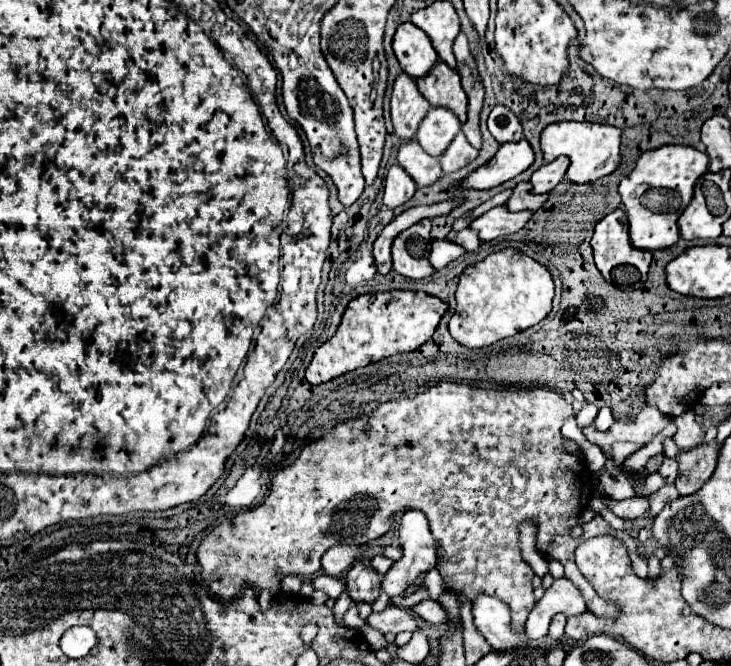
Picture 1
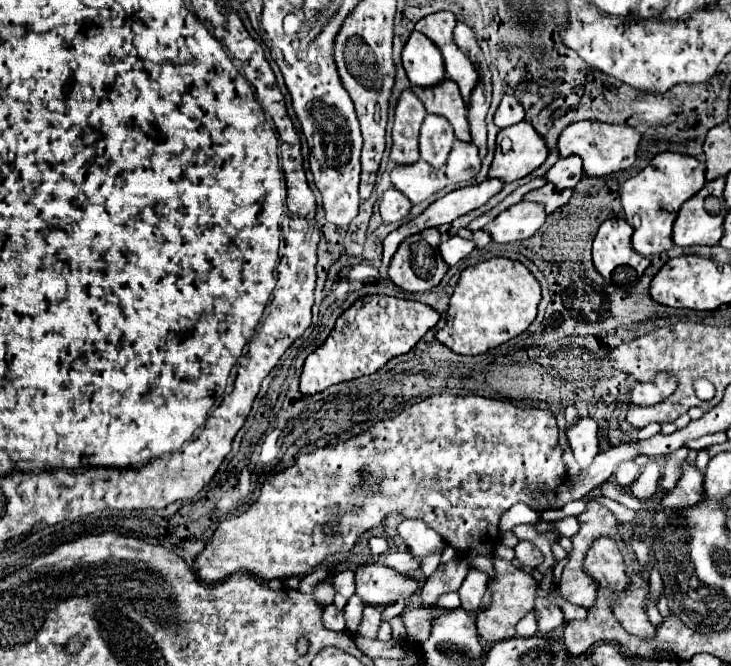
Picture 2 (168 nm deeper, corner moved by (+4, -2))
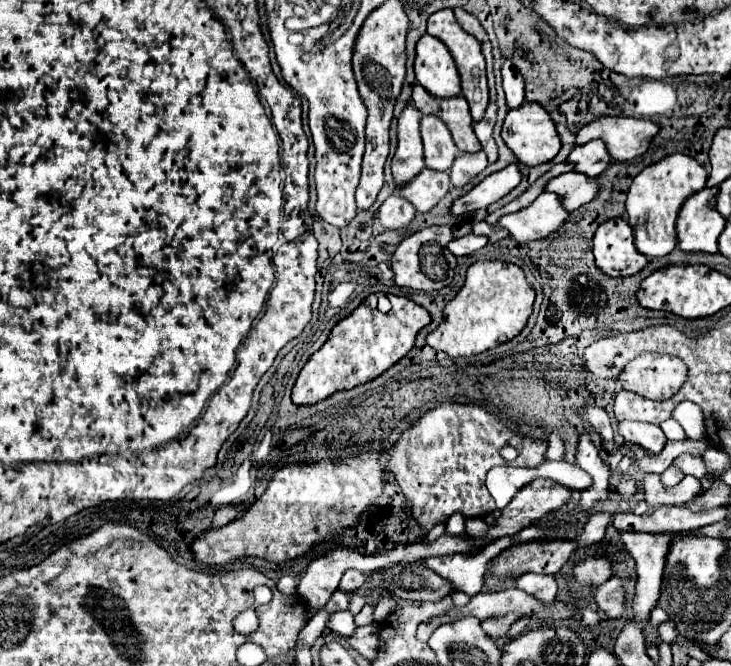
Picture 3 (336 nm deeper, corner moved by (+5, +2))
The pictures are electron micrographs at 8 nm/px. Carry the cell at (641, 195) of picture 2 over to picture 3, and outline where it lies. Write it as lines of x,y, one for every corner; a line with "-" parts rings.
673,153
661,159
659,163
649,165
643,169
631,183
631,189
627,193
627,215
629,225
635,235
635,247
645,257
663,257
671,253
677,247
677,231
675,221
679,215
681,205
687,197
701,191
707,185
707,173
705,169
687,155

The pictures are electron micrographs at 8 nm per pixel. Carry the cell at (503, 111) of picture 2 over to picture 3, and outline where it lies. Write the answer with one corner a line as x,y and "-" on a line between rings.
507,59
503,63
501,73
503,73
503,89
505,89
505,95
507,95
507,105
519,107
525,101
523,77
519,75
519,71
515,71
515,67
511,65
511,59

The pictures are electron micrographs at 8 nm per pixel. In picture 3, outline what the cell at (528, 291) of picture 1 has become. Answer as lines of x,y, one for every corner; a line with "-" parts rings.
477,261
467,271
467,281
445,307
441,325
427,335
427,345
451,357
471,357
499,343
511,341
523,331
533,313
535,291
527,285
523,271
505,261

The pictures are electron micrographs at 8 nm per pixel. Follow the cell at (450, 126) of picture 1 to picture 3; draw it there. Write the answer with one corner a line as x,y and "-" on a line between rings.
435,115
421,117
421,137
425,147
425,167
433,171
447,171
451,163
459,157
459,149
455,147
447,125

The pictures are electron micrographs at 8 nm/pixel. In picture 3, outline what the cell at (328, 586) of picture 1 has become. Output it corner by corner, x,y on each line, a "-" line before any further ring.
349,569
349,571
343,575
339,589
345,591
345,593
353,593
353,591
357,591
365,581
367,581
367,575
365,575
365,573
361,573
361,571
357,571
357,569

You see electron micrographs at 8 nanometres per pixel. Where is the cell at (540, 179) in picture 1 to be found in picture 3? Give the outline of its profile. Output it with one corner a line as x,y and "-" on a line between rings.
595,139
585,145
577,145
567,161
575,165
575,171
583,171
585,175
597,177
611,165
611,155
605,143

